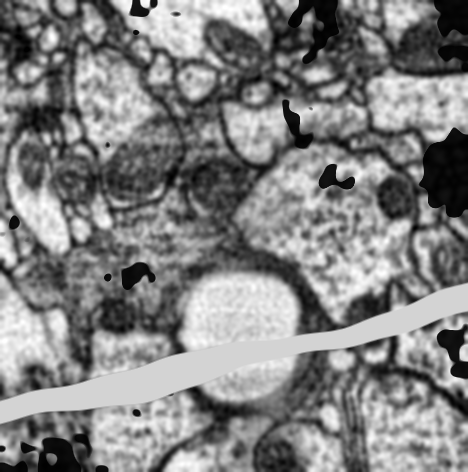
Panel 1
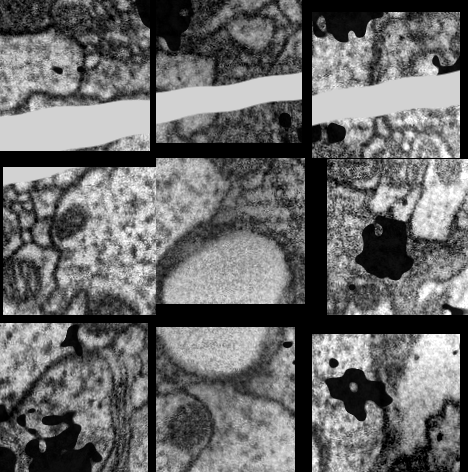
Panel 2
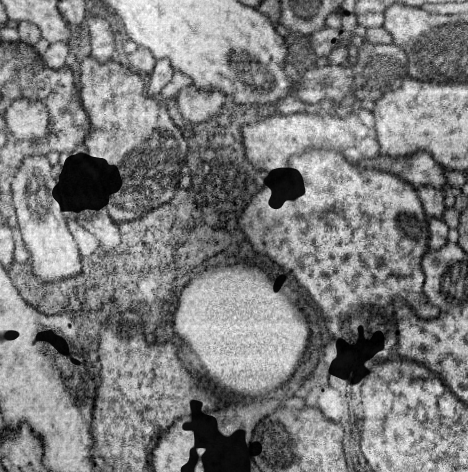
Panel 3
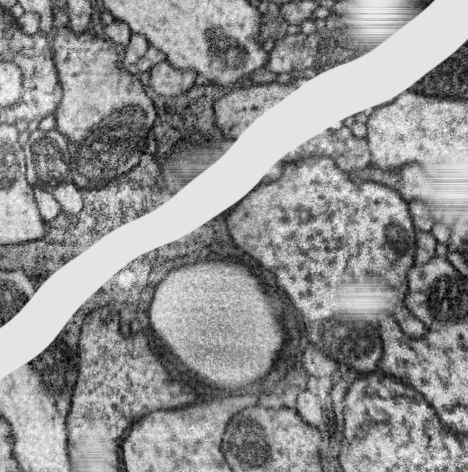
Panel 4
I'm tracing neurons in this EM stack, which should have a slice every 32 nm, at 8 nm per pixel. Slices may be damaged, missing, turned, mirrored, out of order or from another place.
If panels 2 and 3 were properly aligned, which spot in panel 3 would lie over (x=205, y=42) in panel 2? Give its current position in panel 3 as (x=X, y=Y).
(x=247, y=107)

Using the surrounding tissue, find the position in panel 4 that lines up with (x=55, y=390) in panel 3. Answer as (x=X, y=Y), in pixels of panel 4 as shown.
(x=33, y=382)

